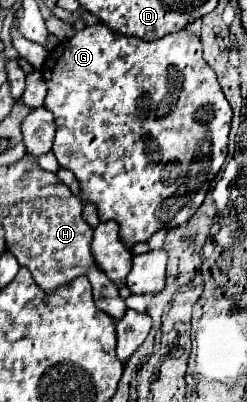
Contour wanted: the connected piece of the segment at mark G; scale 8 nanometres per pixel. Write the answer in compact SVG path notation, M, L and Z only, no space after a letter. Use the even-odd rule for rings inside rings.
M99 22L95 26L83 28L73 38L65 40L65 42L59 42L49 52L49 56L47 56L47 60L45 60L43 68L41 68L41 74L43 74L43 80L47 84L45 108L53 112L55 124L57 124L57 134L55 134L55 142L53 142L53 154L55 154L57 162L63 168L67 168L67 170L71 170L75 174L75 178L81 184L83 198L97 206L99 220L101 222L115 220L119 224L119 238L121 238L121 242L125 242L127 246L135 246L137 242L147 242L153 232L157 232L161 228L175 228L179 224L185 224L193 216L193 212L201 206L201 202L203 202L203 198L205 198L213 178L217 176L217 172L221 170L221 166L225 162L225 156L227 156L227 136L229 136L229 126L231 126L231 106L229 106L225 94L221 92L221 86L217 82L215 72L205 62L201 42L199 42L199 38L193 32L181 30L181 32L173 32L173 34L167 34L167 36L159 38L159 42L157 40L143 42L139 38L121 36L121 34L109 30L105 24ZM205 148L209 148L207 154L201 152ZM191 168L195 168L195 172L197 172L195 180L199 180L201 184L187 188L187 184L193 184L193 182L187 182L187 174L189 174ZM181 188L187 188L187 192L179 194Z

